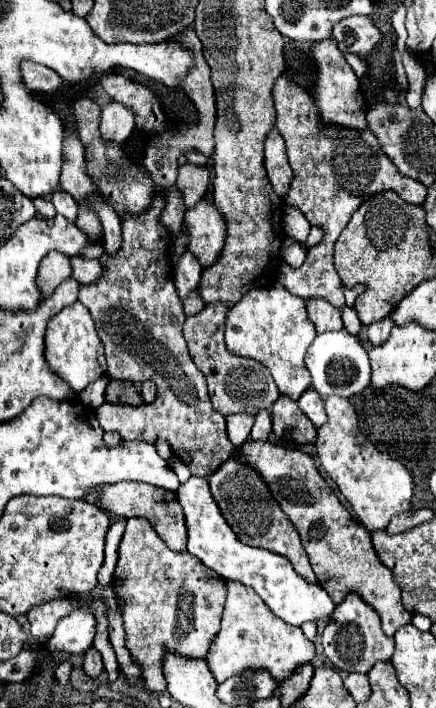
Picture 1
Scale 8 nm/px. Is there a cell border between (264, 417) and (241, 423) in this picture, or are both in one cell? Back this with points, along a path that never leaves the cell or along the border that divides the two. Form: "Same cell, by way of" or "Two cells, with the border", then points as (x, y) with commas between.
Two cells, with the border (250, 437), (252, 425), (254, 424), (254, 415)

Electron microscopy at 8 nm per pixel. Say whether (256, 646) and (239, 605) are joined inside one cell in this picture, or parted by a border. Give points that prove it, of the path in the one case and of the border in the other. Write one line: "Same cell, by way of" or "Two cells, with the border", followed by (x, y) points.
Same cell, by way of (261, 644)

